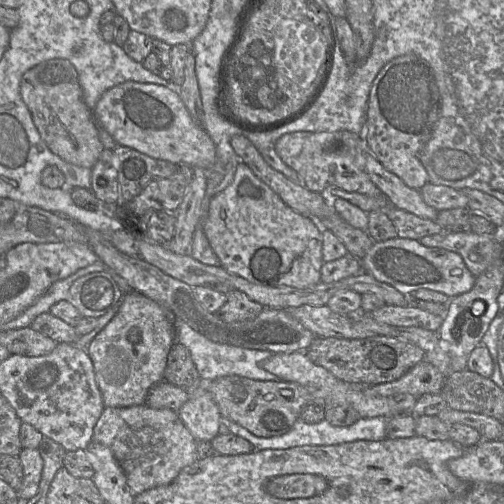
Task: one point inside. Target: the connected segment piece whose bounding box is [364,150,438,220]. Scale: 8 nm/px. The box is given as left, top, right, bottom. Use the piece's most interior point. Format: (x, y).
(398, 194)

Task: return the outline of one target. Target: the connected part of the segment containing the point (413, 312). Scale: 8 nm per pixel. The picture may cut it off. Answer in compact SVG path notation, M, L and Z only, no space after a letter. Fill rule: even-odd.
M385 304L369 315L380 323L401 327L421 327L434 332L439 331L444 320L443 315L436 315L410 305Z

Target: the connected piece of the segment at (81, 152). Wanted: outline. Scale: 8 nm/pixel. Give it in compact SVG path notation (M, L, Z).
M56 58L34 66L22 76L20 93L48 148L70 164L93 168L104 146L96 122L92 119L93 112L84 101L78 72L73 64L66 59Z

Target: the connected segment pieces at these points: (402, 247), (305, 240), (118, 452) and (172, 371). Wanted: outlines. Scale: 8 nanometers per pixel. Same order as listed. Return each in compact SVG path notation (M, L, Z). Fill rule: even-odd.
M396 237L375 242L363 256L361 263L363 271L378 281L393 286L404 295L414 294L419 289L429 289L454 298L471 290L476 281L461 255L442 248L426 247L416 239Z
M243 161L237 165L230 185L211 198L204 217L203 230L211 248L218 256L221 266L228 272L241 276L252 283L273 287L308 288L321 282L321 267L324 263L322 228L309 217L289 207ZM243 180L249 180L259 188L261 196L254 198L240 195L238 186Z
M146 404L131 407L105 407L93 433L93 441L108 447L122 468L131 492L136 496L146 490L170 484L181 470L198 458L196 441L177 411L153 409Z
M175 342L168 353L164 380L184 389L196 389L204 382L190 356L189 350Z

